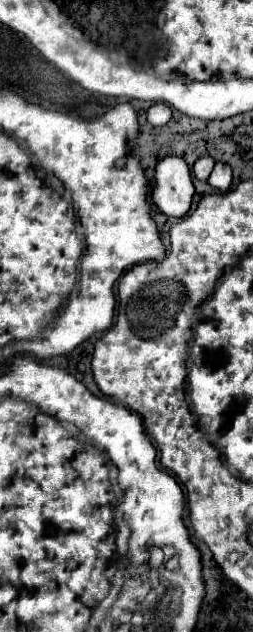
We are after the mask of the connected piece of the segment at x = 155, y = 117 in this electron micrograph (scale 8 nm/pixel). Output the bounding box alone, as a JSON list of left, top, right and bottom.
[146,104,172,126]

